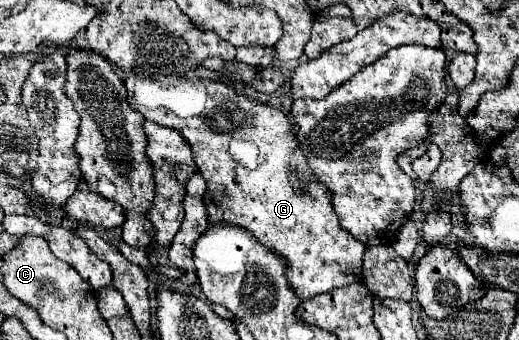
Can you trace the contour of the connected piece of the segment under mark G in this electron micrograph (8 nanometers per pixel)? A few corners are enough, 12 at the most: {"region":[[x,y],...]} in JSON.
{"region":[[125,78],[207,182],[209,224],[285,260],[301,302],[361,280],[281,110],[211,80]]}

